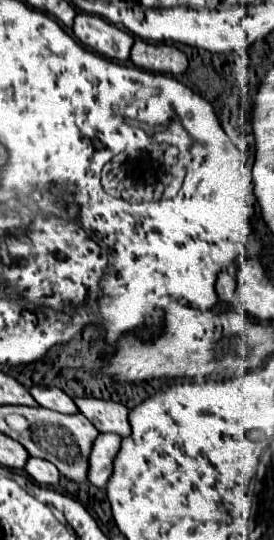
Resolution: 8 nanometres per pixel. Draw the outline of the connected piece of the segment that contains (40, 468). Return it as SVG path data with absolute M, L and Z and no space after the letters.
M29 458L23 470L27 472L27 476L29 476L33 482L37 482L37 484L41 484L41 486L57 488L57 484L59 484L59 470L57 470L51 462L47 462L47 460Z

